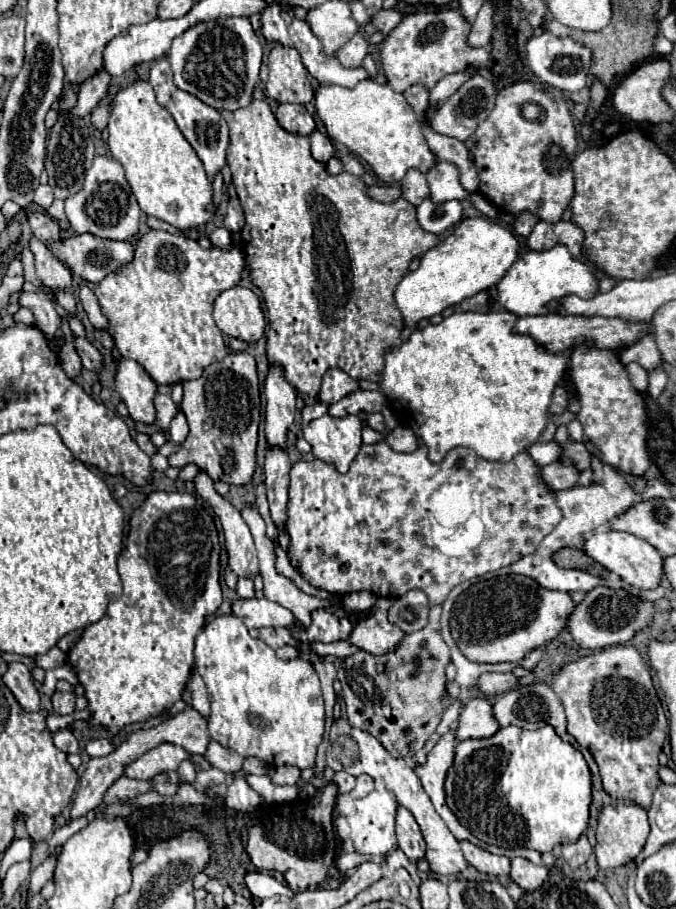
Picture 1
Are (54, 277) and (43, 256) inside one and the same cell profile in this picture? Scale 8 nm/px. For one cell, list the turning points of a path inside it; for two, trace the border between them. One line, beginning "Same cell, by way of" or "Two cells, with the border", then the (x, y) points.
Same cell, by way of (49, 261)

